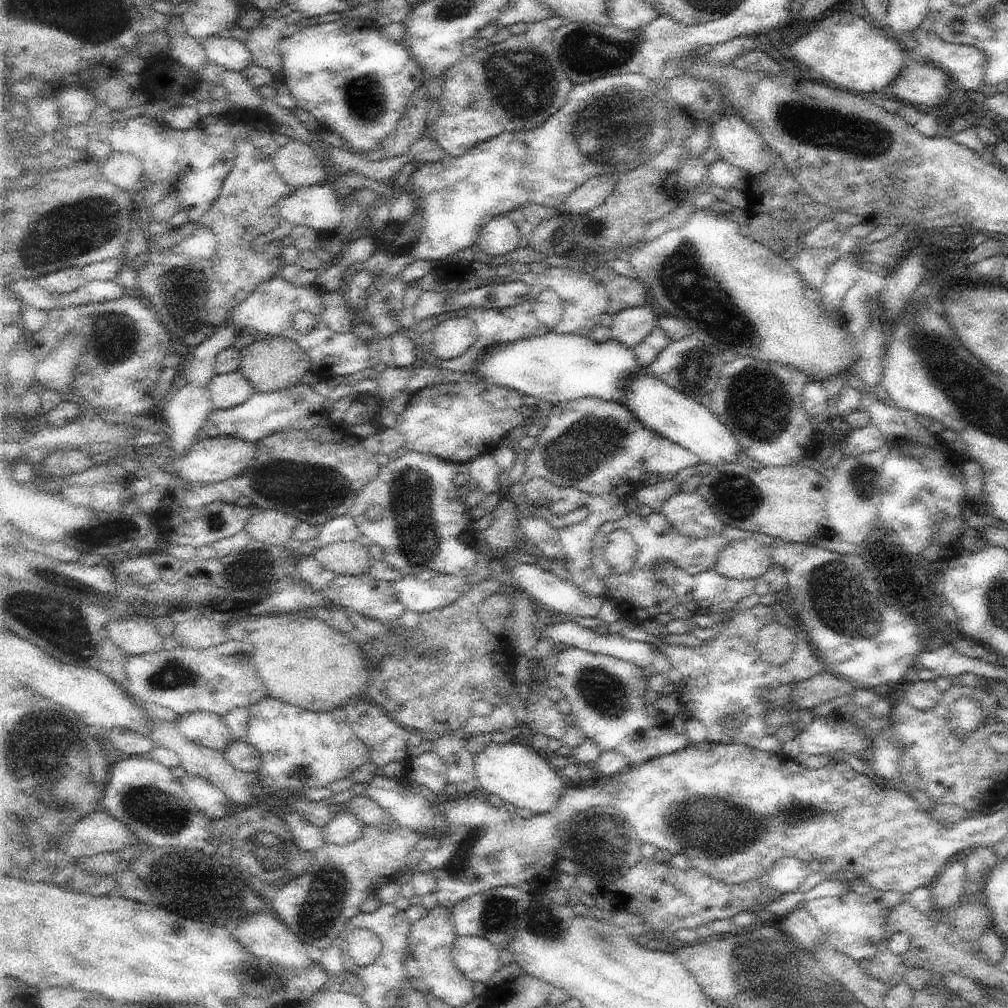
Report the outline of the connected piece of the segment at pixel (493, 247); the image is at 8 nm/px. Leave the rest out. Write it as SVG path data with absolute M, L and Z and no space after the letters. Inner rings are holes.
M508 215L495 216L480 232L476 244L490 256L502 256L520 246L521 234Z

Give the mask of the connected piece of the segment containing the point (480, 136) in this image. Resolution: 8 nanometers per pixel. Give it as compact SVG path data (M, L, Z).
M560 15L528 25L526 32L510 35L504 42L489 44L473 55L463 56L444 72L444 91L441 94L441 110L435 126L433 138L445 154L464 154L476 144L498 136L501 132L528 130L546 122L566 102L572 92L573 82L565 73L565 64L554 45L555 32L568 22Z

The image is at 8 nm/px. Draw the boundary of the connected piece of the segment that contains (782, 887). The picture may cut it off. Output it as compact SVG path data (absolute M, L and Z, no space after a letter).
M782 857L768 872L768 886L774 888L779 896L790 894L799 890L811 872L807 862L796 857Z

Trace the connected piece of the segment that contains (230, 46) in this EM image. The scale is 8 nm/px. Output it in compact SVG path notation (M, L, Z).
M212 35L206 37L201 43L208 59L230 70L243 72L253 62L248 47L233 37L225 38L220 35Z

